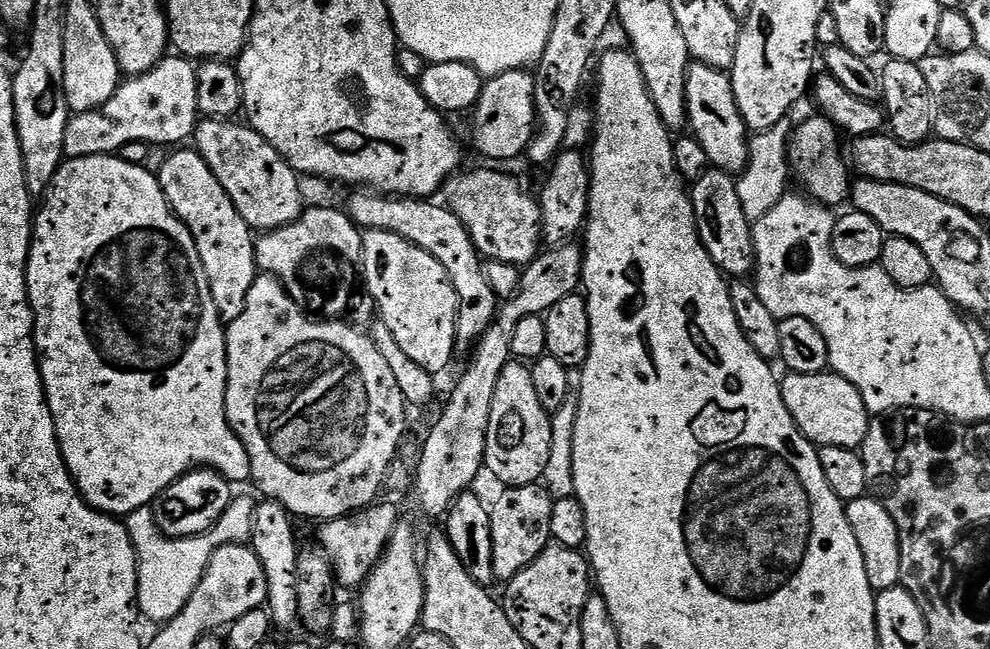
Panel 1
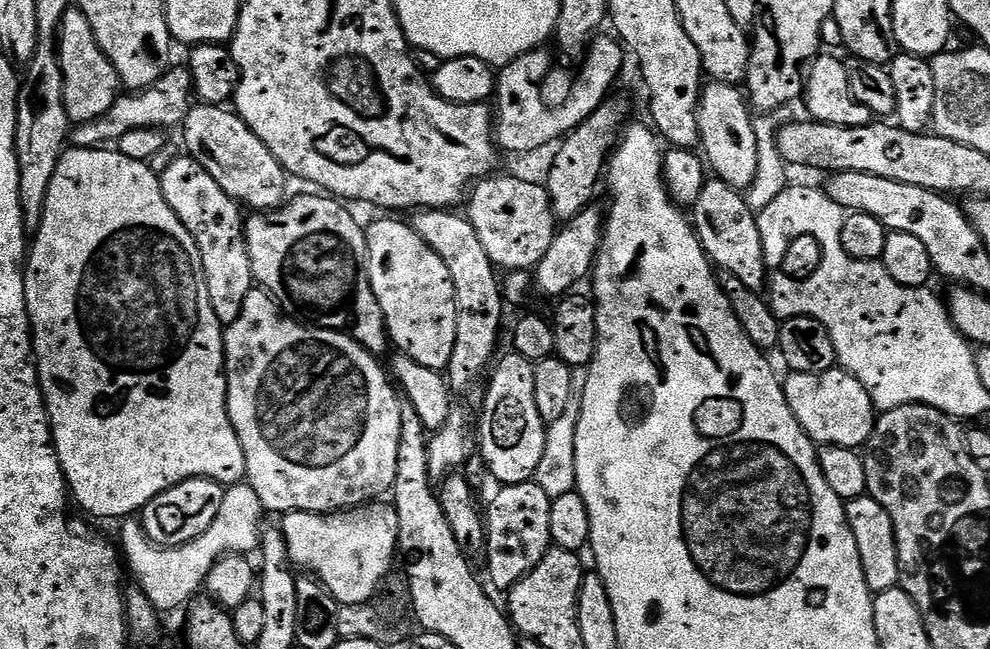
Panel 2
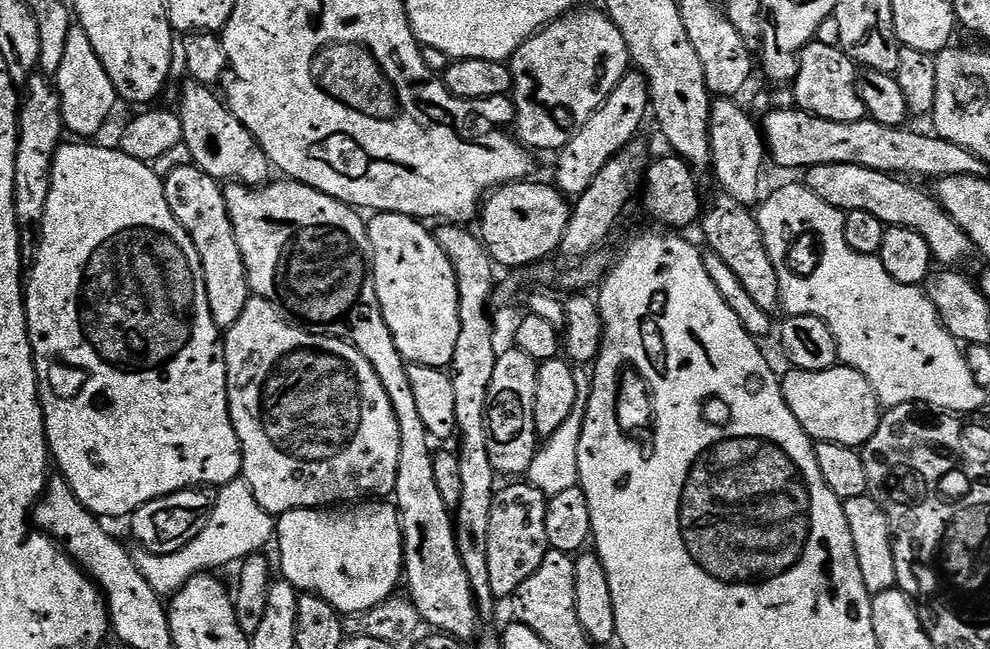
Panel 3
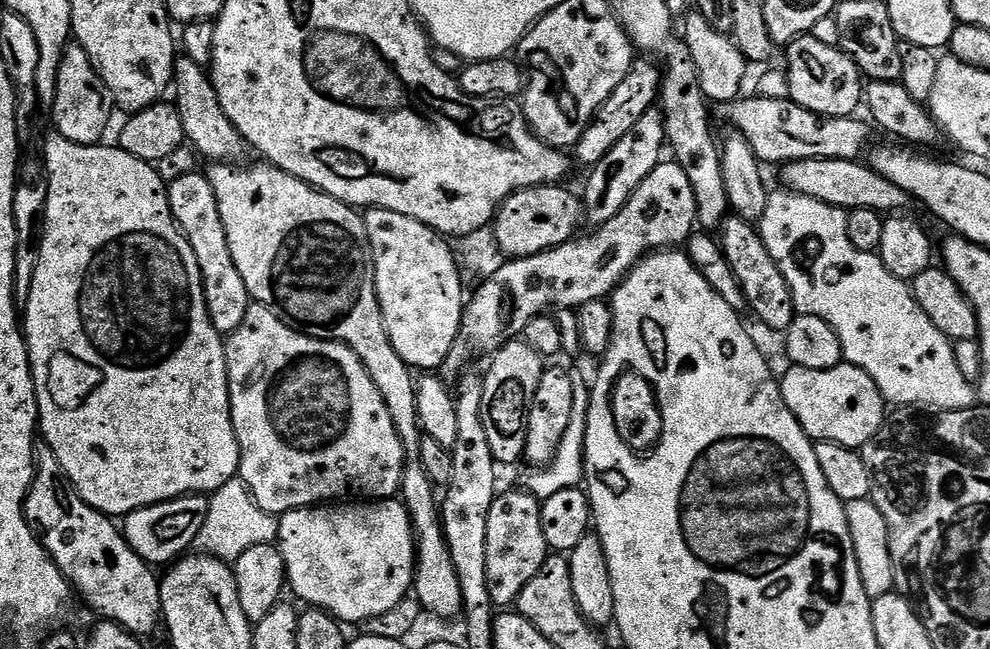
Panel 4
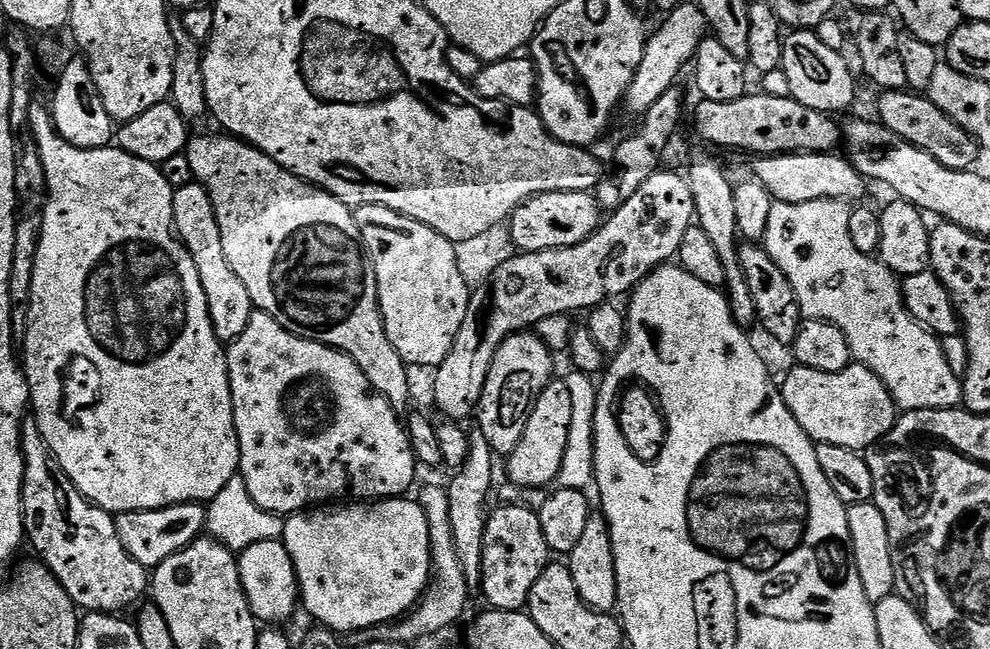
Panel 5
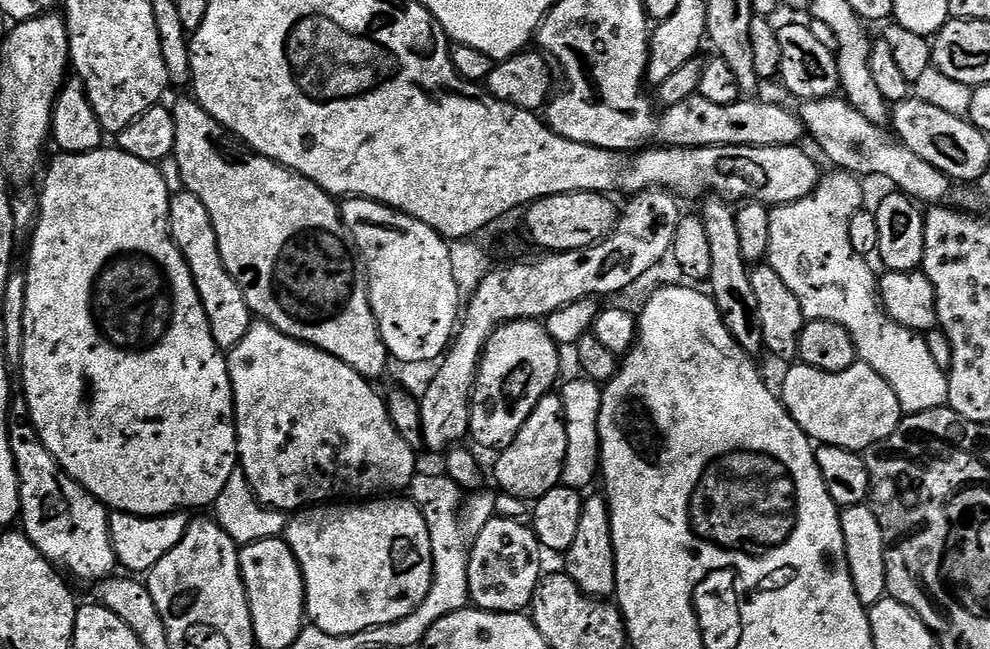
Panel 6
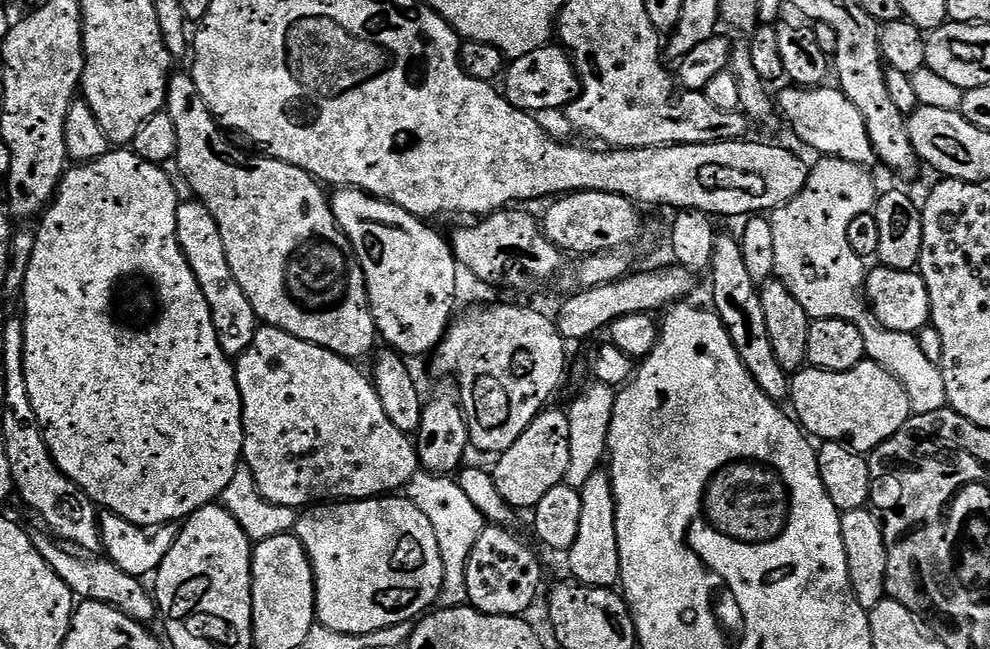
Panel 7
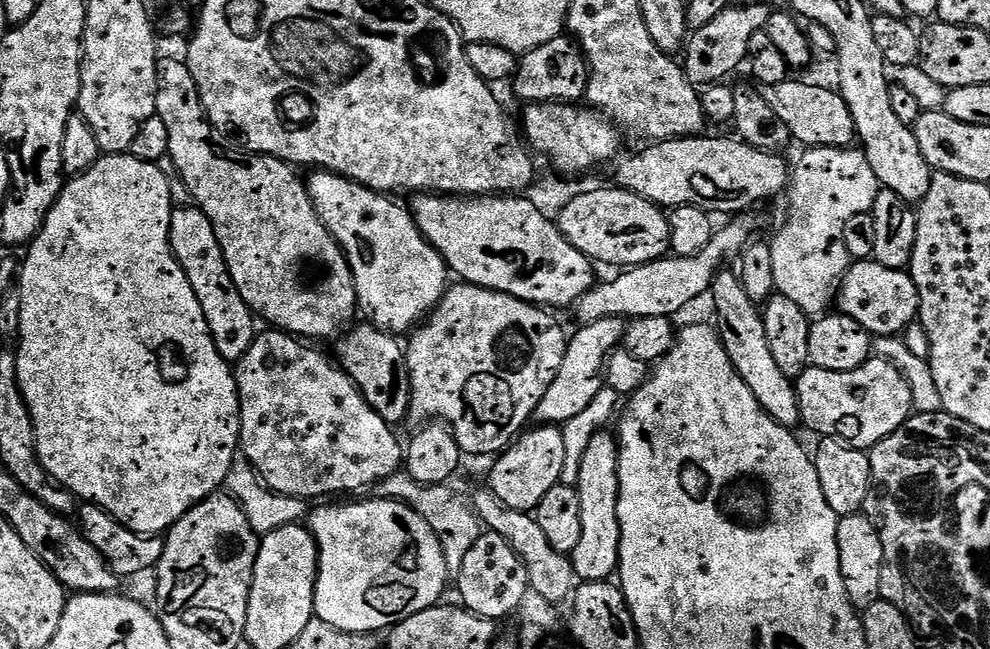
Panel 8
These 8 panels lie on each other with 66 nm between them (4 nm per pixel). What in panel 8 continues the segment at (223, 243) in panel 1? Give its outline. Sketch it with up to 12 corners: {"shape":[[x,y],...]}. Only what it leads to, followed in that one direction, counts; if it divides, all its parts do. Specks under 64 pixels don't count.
{"shape":[[177,207],[170,242],[218,354],[243,360],[257,321],[215,226]]}

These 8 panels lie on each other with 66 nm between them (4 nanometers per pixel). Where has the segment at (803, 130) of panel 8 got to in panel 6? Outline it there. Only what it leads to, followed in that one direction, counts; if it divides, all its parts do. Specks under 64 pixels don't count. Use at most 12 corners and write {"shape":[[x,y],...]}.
{"shape":[[843,98],[805,100],[805,133],[857,178],[924,206],[953,181]]}

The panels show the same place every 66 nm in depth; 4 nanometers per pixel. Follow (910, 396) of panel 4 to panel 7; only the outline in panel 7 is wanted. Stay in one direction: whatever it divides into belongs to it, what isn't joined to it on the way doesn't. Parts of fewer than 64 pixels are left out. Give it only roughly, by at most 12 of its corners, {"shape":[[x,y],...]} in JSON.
{"shape":[[826,156],[775,209],[775,279],[809,321],[849,320],[915,415],[948,402],[916,336],[866,307],[846,230],[867,167]]}

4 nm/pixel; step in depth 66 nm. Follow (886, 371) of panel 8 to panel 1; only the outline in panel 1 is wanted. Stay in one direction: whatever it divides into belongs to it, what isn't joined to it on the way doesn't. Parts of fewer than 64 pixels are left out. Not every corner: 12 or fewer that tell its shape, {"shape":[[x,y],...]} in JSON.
{"shape":[[831,370],[788,372],[780,393],[807,440],[859,449],[870,413]]}

